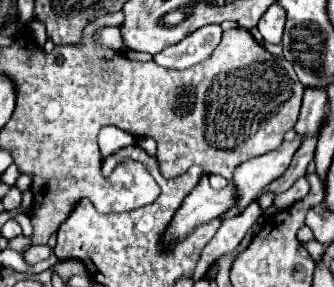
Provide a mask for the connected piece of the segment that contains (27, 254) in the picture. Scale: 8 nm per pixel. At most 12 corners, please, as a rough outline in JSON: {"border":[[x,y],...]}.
{"border":[[32,245],[22,251],[28,265],[50,257],[48,245]]}

